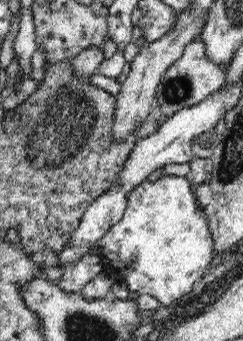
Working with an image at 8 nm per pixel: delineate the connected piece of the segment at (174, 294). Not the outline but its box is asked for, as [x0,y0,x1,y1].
[98,175,214,307]

